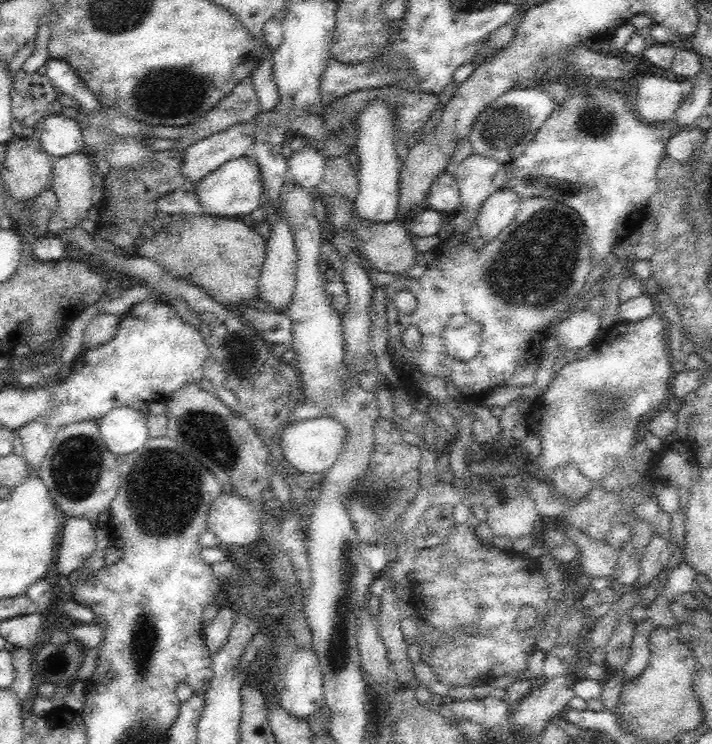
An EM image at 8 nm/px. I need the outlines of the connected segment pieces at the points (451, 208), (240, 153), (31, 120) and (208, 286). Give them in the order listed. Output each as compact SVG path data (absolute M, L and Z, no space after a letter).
M453 169L436 178L430 192L428 192L425 206L436 211L446 211L449 214L455 214L459 211L461 202Z
M254 121L236 124L228 130L196 140L187 146L182 150L184 152L182 174L188 180L197 183L203 176L217 170L226 162L252 154Z
M18 70L13 74L11 91L13 117L22 127L32 128L48 116L48 105L57 100L58 92L46 74Z
M178 213L170 215L167 225L162 225L153 236L141 239L139 245L142 257L148 257L160 263L164 269L170 271L170 274L190 280L190 283L206 290L206 293L216 299L219 304L236 304L238 302L238 306L242 306L240 300L246 300L246 304L250 304L256 299L257 282L263 267L267 244L258 235L255 225L247 226L244 222L232 220L232 218Z

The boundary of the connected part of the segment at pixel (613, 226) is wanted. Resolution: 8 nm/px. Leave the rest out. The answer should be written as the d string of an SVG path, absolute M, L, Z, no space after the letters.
M590 80L590 84L584 84L584 82L578 82L574 84L570 90L568 90L568 98L562 102L562 104L556 104L555 109L551 112L551 115L546 118L542 123L542 126L535 134L534 140L523 150L523 154L516 158L512 163L513 177L508 181L506 188L513 190L522 199L526 198L550 198L550 200L562 202L568 205L572 210L578 212L578 216L583 220L585 229L590 237L590 249L592 249L592 255L596 259L596 265L602 266L604 260L606 260L609 253L616 248L616 244L620 244L622 240L627 239L630 234L636 232L637 226L644 220L644 217L648 215L647 205L651 198L658 191L658 174L660 162L665 158L665 148L667 140L673 135L661 124L652 126L649 123L640 122L640 119L635 117L635 111L633 109L633 103L630 101L630 96L626 96L624 92L616 92L608 86L596 86L594 80Z

